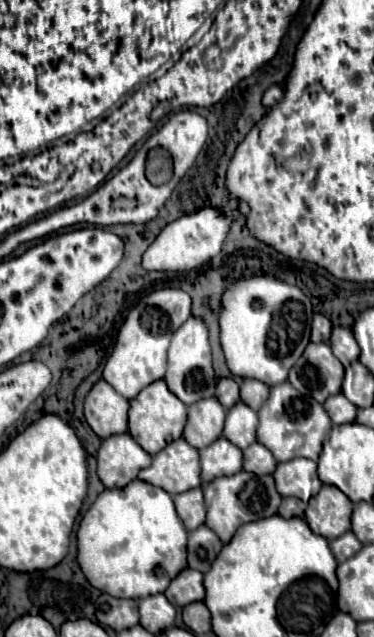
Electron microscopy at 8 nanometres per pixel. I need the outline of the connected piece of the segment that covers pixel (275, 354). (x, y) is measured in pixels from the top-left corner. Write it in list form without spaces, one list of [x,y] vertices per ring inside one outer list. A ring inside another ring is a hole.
[[[249,277],[229,285],[223,293],[223,309],[219,315],[221,347],[227,367],[237,377],[251,377],[269,387],[287,381],[289,369],[309,343],[313,309],[307,295],[275,277]]]

